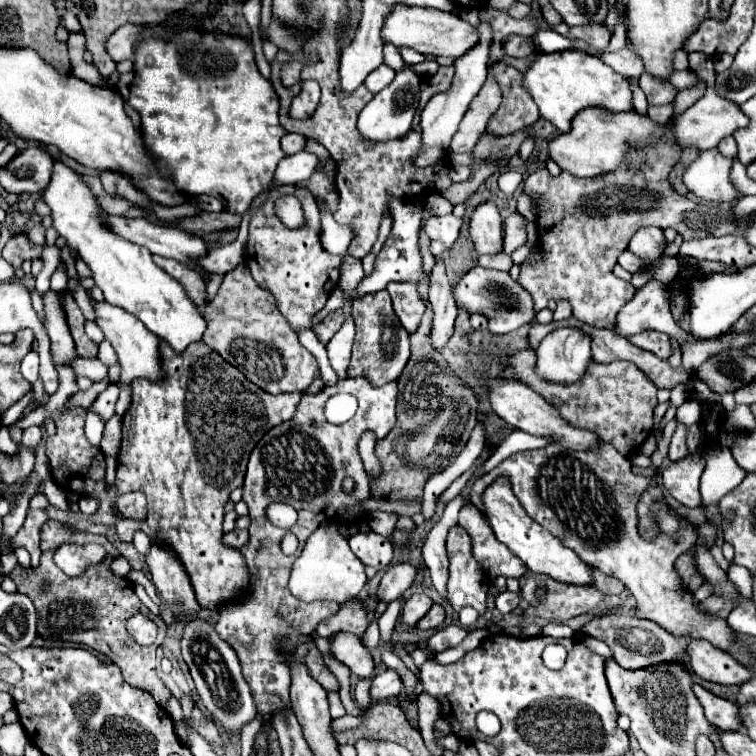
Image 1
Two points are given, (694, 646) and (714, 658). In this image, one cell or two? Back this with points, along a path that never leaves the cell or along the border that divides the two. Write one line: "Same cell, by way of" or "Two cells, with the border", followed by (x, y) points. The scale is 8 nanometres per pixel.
Same cell, by way of (704, 655)

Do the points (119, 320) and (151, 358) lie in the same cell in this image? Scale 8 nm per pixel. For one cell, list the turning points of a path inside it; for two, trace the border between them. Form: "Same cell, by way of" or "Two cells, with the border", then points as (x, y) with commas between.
Same cell, by way of (142, 359)

